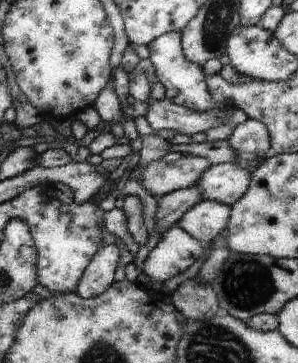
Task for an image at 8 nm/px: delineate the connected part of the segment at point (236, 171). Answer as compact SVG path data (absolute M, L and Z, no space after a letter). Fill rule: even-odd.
M219 163L209 166L201 174L195 188L203 201L212 200L226 205L234 205L245 196L251 184L252 172L235 163Z

